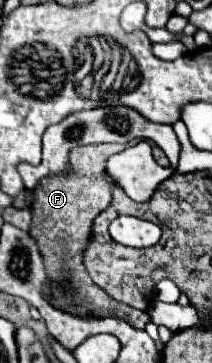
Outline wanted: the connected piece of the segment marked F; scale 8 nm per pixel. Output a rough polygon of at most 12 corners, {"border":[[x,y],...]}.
{"border":[[123,145],[69,151],[33,189],[31,229],[47,301],[77,317],[151,321],[93,283],[83,253],[109,205]]}

